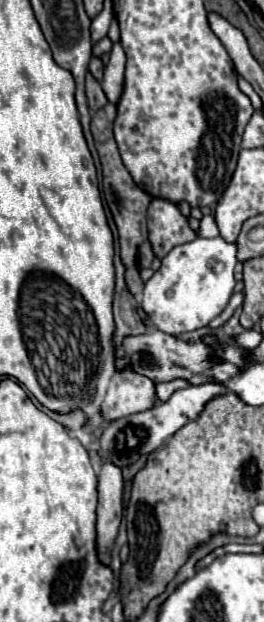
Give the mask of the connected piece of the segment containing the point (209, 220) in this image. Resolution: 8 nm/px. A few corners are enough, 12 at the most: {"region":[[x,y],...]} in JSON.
{"region":[[210,214],[200,220],[200,236],[214,238],[216,222]]}

